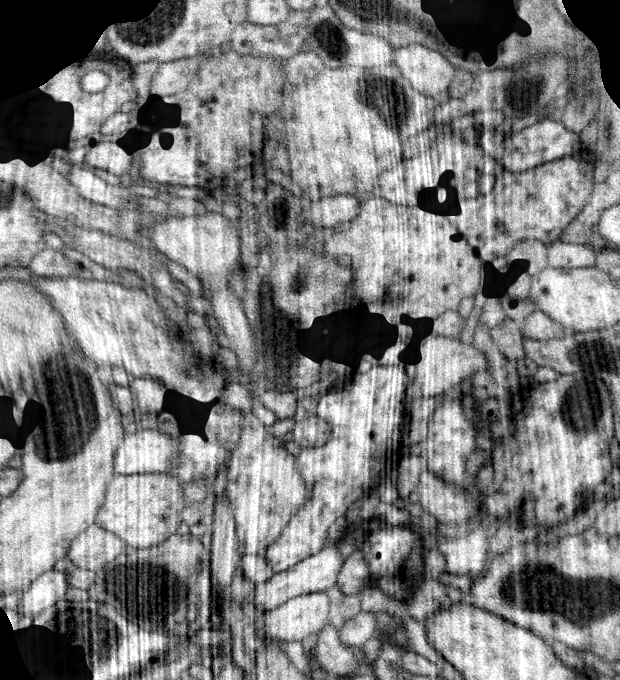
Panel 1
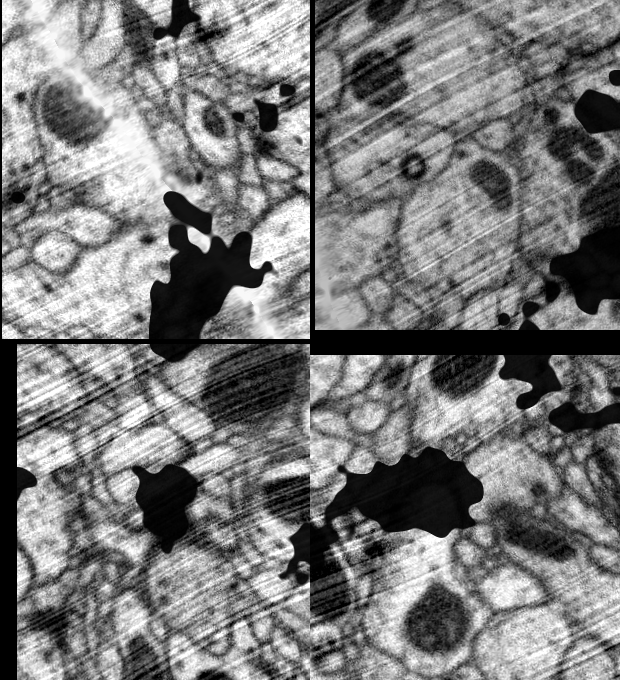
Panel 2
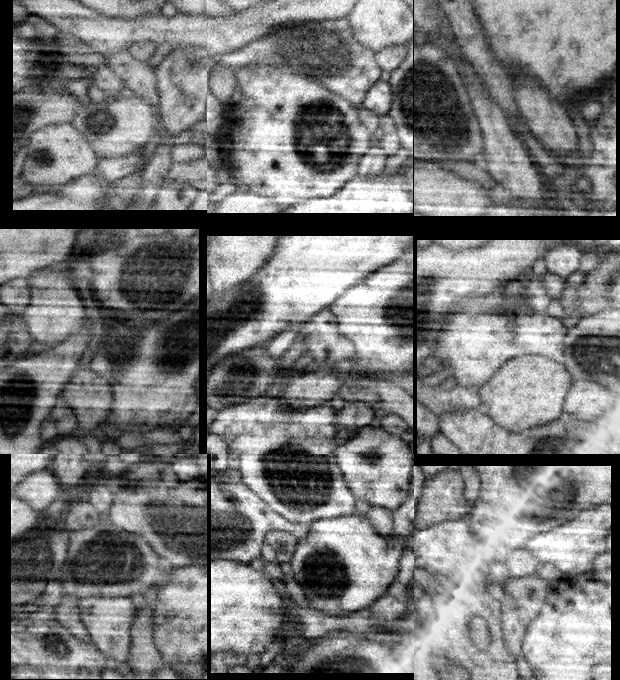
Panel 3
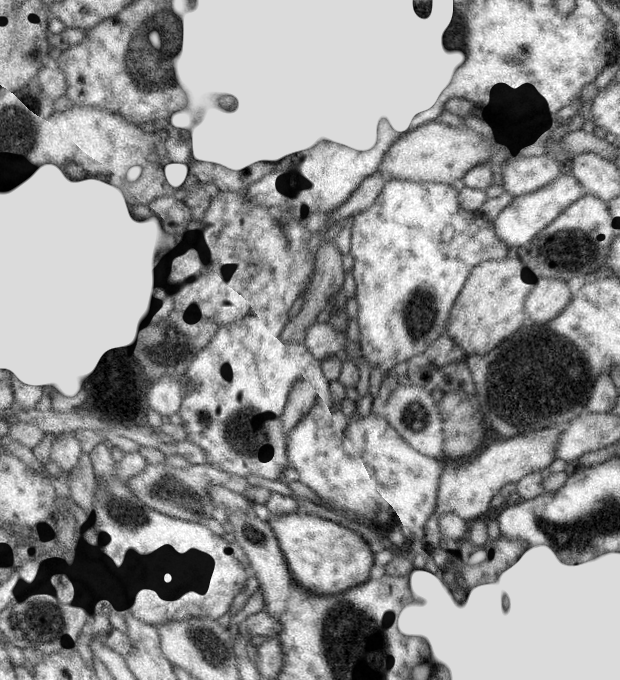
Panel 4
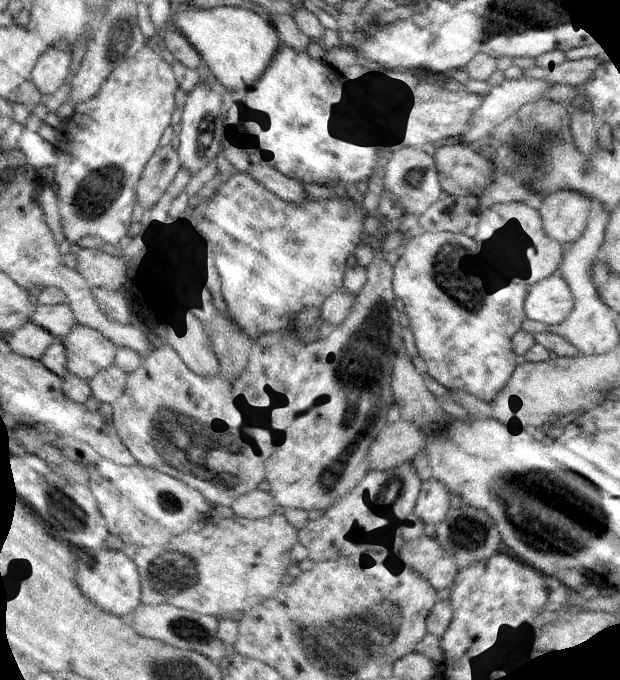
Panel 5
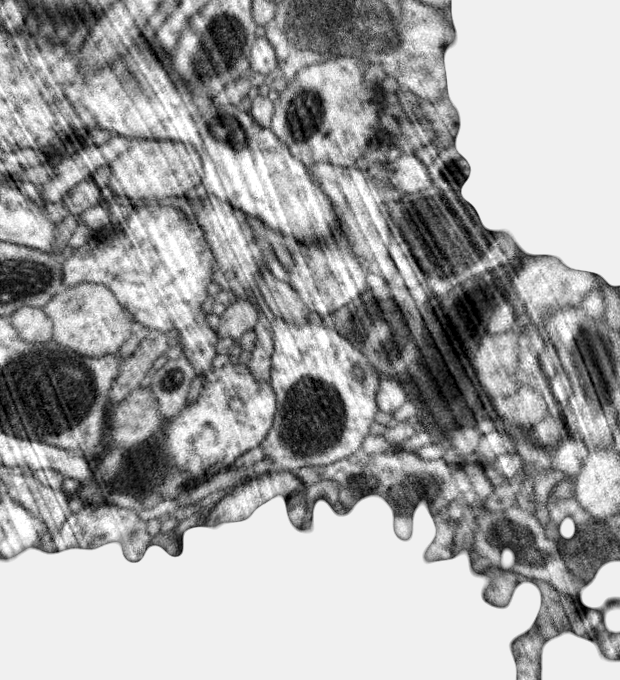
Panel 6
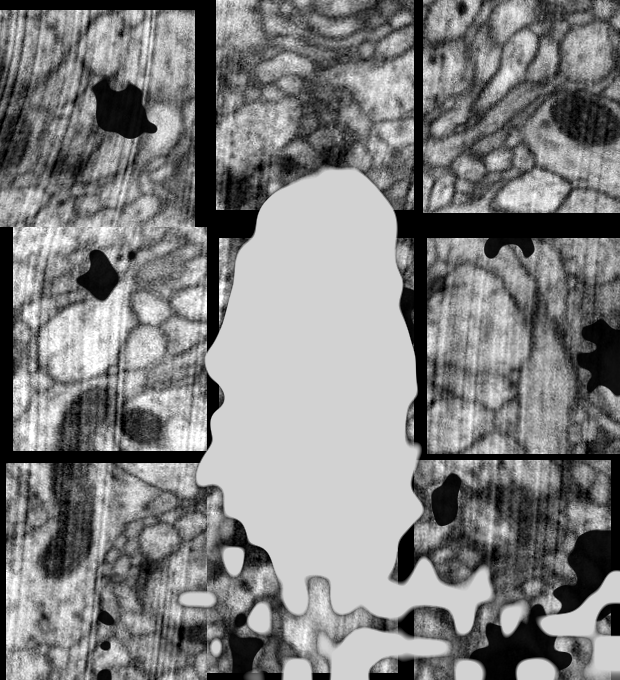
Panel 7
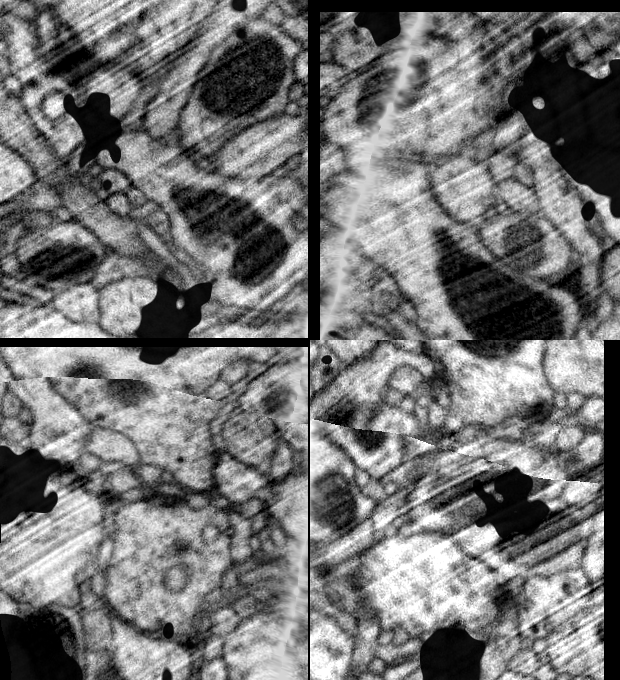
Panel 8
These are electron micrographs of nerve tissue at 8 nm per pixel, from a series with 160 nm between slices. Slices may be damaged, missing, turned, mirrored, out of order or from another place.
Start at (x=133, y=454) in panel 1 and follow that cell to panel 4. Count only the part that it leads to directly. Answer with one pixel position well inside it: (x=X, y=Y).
(x=523, y=222)

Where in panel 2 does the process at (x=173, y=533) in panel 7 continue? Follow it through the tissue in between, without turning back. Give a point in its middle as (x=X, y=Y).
(x=55, y=252)

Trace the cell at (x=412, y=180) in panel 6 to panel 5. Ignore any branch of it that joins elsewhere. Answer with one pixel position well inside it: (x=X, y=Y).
(x=258, y=503)

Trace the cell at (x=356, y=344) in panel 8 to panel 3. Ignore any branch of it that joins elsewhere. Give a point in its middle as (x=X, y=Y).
(x=317, y=386)

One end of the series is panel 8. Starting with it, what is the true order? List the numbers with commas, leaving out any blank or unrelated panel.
8, 3, 6, 4, 5, 2, 1, 7

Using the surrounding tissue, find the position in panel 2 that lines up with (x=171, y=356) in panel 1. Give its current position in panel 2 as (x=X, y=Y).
(x=412, y=539)

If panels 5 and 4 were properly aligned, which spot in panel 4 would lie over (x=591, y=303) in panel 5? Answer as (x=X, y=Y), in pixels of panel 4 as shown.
(x=550, y=213)

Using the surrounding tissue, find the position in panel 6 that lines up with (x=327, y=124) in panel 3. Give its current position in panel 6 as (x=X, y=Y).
(x=306, y=91)

